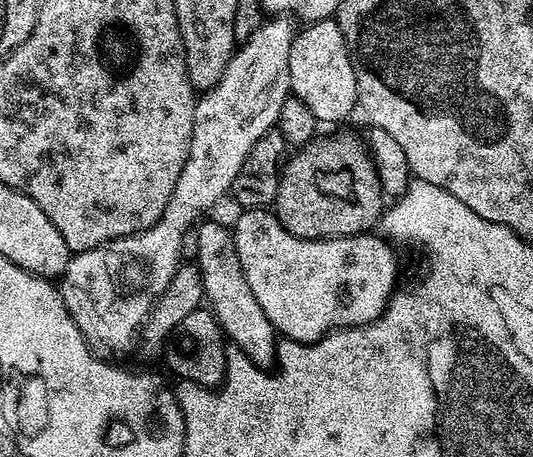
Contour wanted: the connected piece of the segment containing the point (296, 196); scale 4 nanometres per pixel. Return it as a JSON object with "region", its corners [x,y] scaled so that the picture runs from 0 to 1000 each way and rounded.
{"region":[[[615,293],[593,298],[602,315],[587,315],[574,335],[561,328],[542,339],[531,376],[525,379],[525,405],[518,427],[514,462],[529,495],[544,512],[568,525],[623,525],[629,516],[674,516],[704,501],[724,451],[711,438],[711,411],[698,361],[690,359],[674,317],[653,313],[640,293],[619,300]]]}

